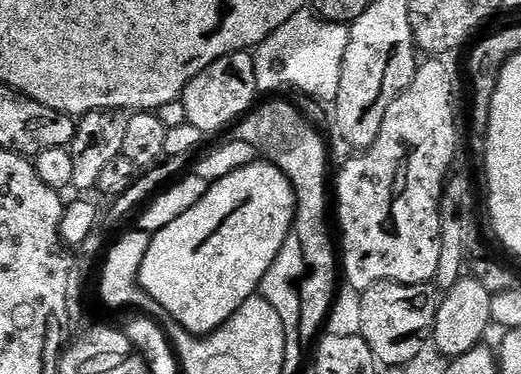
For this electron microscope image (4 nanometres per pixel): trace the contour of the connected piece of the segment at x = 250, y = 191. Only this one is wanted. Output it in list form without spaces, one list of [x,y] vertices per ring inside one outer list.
[[[256,159],[249,165],[239,167],[218,181],[212,182],[207,195],[203,195],[203,199],[199,199],[199,203],[195,203],[195,207],[191,207],[191,211],[179,215],[179,219],[175,219],[175,223],[167,223],[167,227],[163,227],[163,231],[150,236],[147,255],[143,255],[143,267],[139,267],[137,281],[141,284],[141,289],[147,291],[147,295],[151,295],[151,299],[155,299],[155,303],[159,303],[159,307],[163,307],[163,311],[172,315],[189,333],[194,335],[214,333],[220,325],[227,323],[227,319],[231,319],[231,315],[235,315],[235,311],[239,311],[239,307],[243,307],[243,303],[247,303],[249,297],[258,292],[263,275],[267,274],[267,269],[271,267],[285,239],[291,234],[295,211],[296,197],[287,175],[268,160]]]

